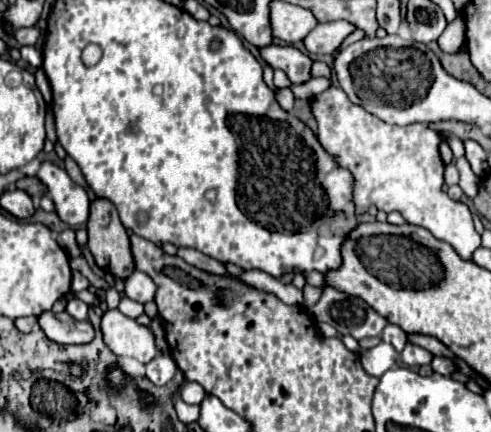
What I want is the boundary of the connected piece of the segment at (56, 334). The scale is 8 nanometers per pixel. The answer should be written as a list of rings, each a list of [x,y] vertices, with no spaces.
[[[44,311],[38,315],[38,325],[50,341],[62,345],[90,343],[94,337],[94,329],[88,321],[76,321],[66,311],[64,313]]]

